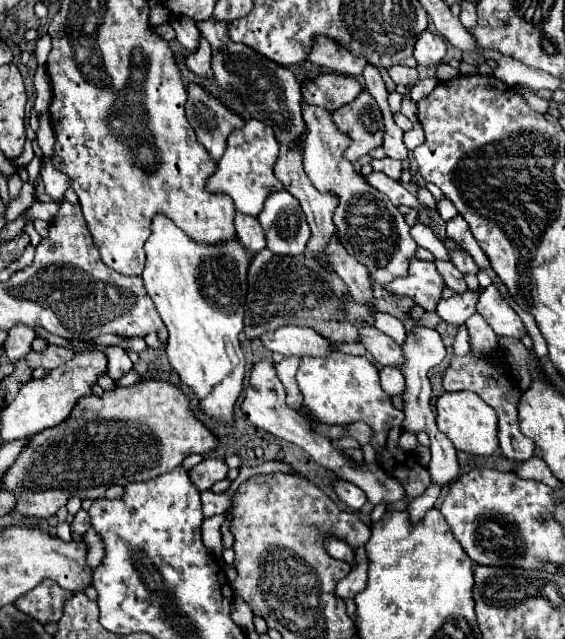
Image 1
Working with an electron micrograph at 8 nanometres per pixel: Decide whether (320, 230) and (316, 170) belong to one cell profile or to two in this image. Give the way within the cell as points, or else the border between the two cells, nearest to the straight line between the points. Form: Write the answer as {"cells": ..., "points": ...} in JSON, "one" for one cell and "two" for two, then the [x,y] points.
{"cells":"two","points":[[303,138],[303,164],[310,181],[318,191],[333,193],[338,196],[338,206],[333,216],[333,222],[336,226],[335,232]]}

